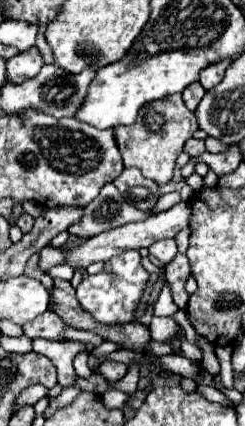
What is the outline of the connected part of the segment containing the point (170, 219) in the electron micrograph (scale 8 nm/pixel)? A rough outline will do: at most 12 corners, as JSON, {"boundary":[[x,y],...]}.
{"boundary":[[189,204],[107,230],[67,252],[45,246],[41,272],[87,268],[187,228]]}

